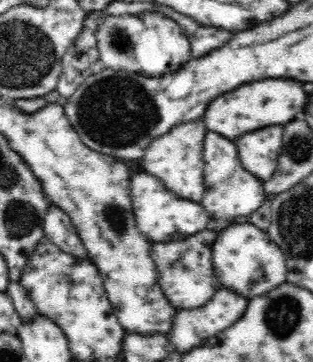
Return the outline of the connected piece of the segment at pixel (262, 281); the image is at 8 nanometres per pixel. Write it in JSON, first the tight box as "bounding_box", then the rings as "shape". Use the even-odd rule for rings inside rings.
{"bounding_box":[212,224,287,298],"shape":[[[234,224],[218,232],[212,246],[212,264],[220,284],[246,298],[260,296],[286,283],[287,261],[284,252],[270,235],[254,224]]]}

